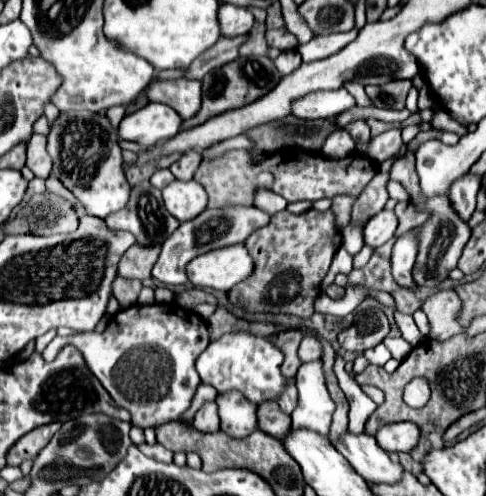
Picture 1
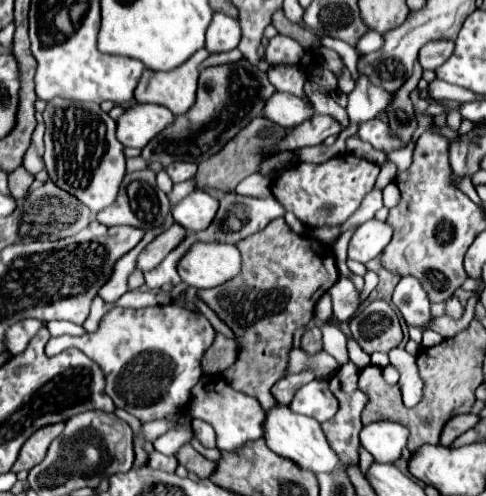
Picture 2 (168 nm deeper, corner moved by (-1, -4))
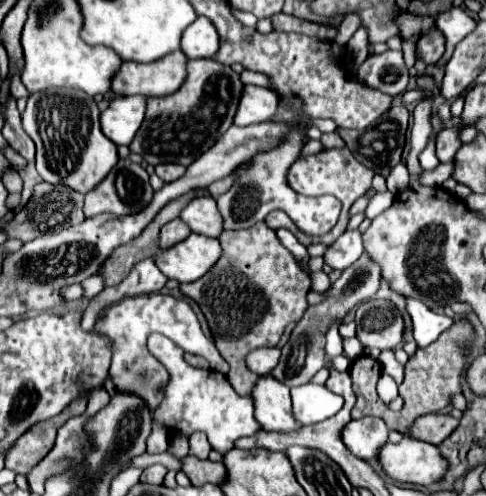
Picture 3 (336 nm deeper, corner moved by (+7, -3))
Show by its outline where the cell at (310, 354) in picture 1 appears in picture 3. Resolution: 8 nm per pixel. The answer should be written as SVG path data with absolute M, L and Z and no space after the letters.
M256 349L246 357L248 369L252 369L258 375L270 375L270 371L278 365L280 361L280 349Z

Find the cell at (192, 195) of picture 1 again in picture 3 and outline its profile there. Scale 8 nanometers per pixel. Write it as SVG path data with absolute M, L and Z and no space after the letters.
M196 197L180 213L180 219L192 229L192 233L218 237L222 233L222 215L214 197Z

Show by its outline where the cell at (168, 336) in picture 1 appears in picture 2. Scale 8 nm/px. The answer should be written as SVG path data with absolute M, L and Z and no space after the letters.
M166 304L166 306L154 306L154 308L112 308L102 320L100 320L100 330L84 334L84 336L56 336L50 338L46 344L46 354L56 356L64 352L66 348L78 348L82 350L88 358L100 364L100 368L106 374L106 394L114 400L118 408L124 408L132 416L136 416L142 424L158 418L166 418L168 414L178 412L190 398L192 386L202 376L200 360L202 354L212 346L216 338L216 330L212 324L206 320L204 314L190 310L180 304Z

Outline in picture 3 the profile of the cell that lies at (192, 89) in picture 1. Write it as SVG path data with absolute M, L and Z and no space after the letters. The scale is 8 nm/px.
M182 51L170 53L168 57L162 57L160 61L152 61L144 65L134 63L134 61L124 61L118 75L112 81L112 91L116 95L146 95L146 97L172 95L186 81L186 65L188 65L188 57Z

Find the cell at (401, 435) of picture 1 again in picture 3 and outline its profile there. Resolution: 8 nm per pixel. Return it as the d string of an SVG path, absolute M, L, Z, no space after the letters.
M364 417L350 421L342 429L344 445L360 459L376 459L380 449L388 443L388 425L378 417Z

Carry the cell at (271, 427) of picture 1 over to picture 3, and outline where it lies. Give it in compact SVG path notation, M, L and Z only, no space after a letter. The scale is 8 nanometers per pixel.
M264 221L256 223L254 227L244 229L244 231L222 231L222 235L218 239L222 243L220 261L214 265L214 269L210 269L198 281L180 285L180 291L186 297L192 297L200 305L202 313L206 315L210 331L214 335L214 343L218 347L220 355L230 365L228 381L234 387L234 391L238 395L250 395L252 387L256 385L260 375L256 375L248 369L246 355L258 347L276 347L286 325L292 321L300 321L300 317L308 309L306 293L312 287L312 279L310 279L310 273L300 267L296 257L280 243L280 239L276 237L276 231L270 229Z

